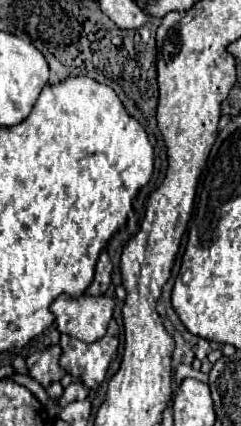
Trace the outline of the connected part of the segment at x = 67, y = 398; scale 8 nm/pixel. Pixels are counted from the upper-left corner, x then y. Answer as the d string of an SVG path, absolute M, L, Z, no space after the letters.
M81 382L69 384L69 386L65 388L61 400L59 400L59 406L65 406L65 404L69 404L69 402L73 402L73 400L85 400L87 394L89 394L89 388L85 388Z

